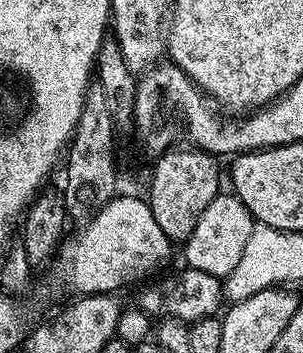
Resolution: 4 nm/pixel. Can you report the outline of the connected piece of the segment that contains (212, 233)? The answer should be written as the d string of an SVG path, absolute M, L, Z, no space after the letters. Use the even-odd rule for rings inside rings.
M220 192L204 208L200 220L196 220L196 228L192 228L192 236L188 236L184 243L186 249L185 265L192 270L208 272L208 276L216 276L219 280L226 279L240 264L244 247L252 236L256 223L248 212L248 208L233 192Z

